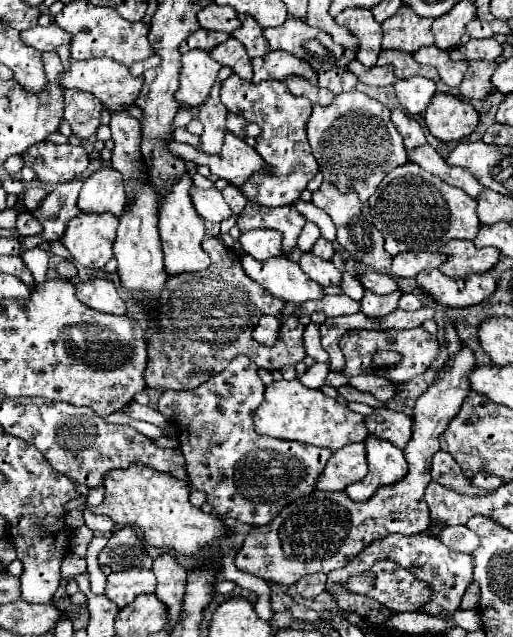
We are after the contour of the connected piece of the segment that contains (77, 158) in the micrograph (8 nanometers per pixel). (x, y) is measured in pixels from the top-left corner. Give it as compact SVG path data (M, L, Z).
M50 140L30 146L20 156L24 166L36 172L36 180L46 184L72 182L72 178L82 178L88 168L88 152L84 146L54 144Z

